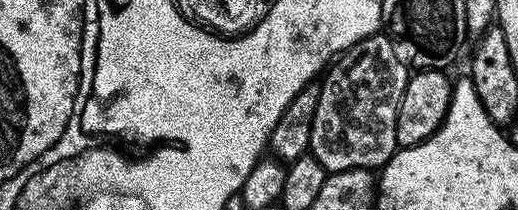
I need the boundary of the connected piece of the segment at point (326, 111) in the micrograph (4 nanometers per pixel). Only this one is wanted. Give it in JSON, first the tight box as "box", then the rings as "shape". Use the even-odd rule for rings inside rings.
{"box":[309,31,408,173],"shape":[[[383,31],[361,39],[341,54],[322,78],[321,99],[317,99],[317,111],[313,114],[309,152],[318,159],[321,167],[325,167],[328,173],[340,173],[350,169],[382,170],[397,151],[397,111],[401,107],[401,95],[405,95],[408,76],[407,65],[397,59],[397,51],[393,51],[391,38]]]}

